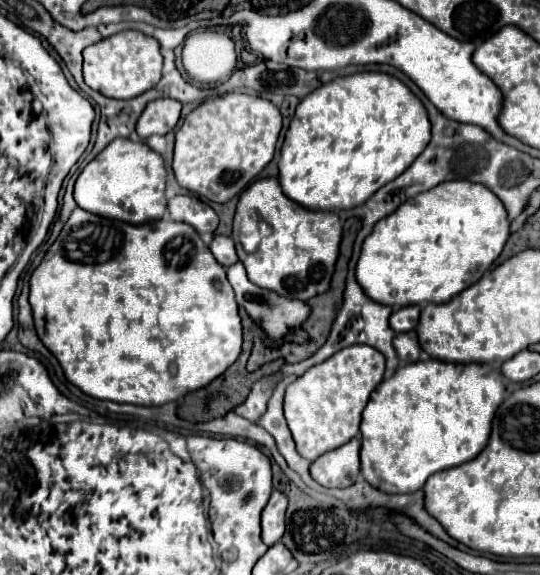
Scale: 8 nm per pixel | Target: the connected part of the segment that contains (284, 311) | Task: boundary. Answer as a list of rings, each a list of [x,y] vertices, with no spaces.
[[[235,263],[227,269],[227,279],[235,291],[235,299],[241,307],[247,309],[247,313],[253,317],[253,319],[263,319],[265,323],[261,323],[261,329],[273,337],[273,339],[281,339],[283,335],[289,335],[291,331],[299,329],[301,323],[307,319],[309,315],[309,307],[303,303],[303,301],[281,301],[281,297],[277,297],[277,293],[269,293],[269,291],[263,291],[259,289],[257,285],[253,285],[249,279],[247,279],[247,273],[245,273],[245,267],[241,263]]]

